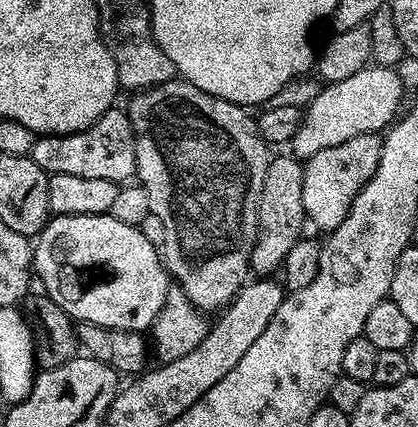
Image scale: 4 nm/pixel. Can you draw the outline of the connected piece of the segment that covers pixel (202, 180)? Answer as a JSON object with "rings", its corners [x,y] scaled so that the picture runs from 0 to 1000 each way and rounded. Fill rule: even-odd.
{"rings":[[[443,187],[335,208],[316,227],[323,230],[299,246],[299,262],[323,319],[323,415],[330,431],[347,438],[347,457],[356,457],[361,499],[395,522],[400,557],[385,578],[390,618],[407,656],[435,672],[474,724],[498,738],[531,728],[596,649],[605,578],[624,534],[620,468],[634,429],[644,342],[617,311],[612,276],[598,274],[584,248],[500,222]]]}

